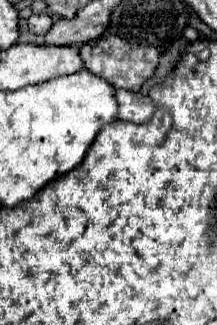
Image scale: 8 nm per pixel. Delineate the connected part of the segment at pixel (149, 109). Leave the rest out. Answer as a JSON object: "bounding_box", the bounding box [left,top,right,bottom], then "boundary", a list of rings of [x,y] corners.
{"bounding_box":[118,89,156,123],"boundary":[[[118,89],[118,105],[120,105],[118,119],[132,123],[146,123],[148,119],[152,119],[156,111],[156,105],[148,95],[132,93],[124,89]]]}

